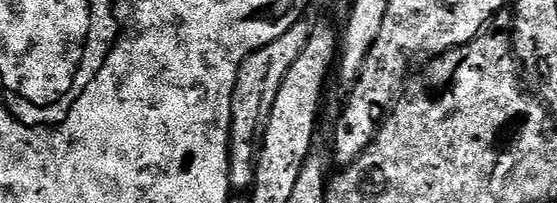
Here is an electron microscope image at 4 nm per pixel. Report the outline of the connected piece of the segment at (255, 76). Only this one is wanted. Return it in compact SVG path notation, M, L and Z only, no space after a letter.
M302 20L290 28L286 36L255 50L240 69L240 77L236 80L236 99L232 102L232 181L237 187L253 185L254 163L258 157L258 131L262 124L267 123L282 84L294 68L298 56L302 56L302 48L306 48L310 40L312 28L311 21Z

